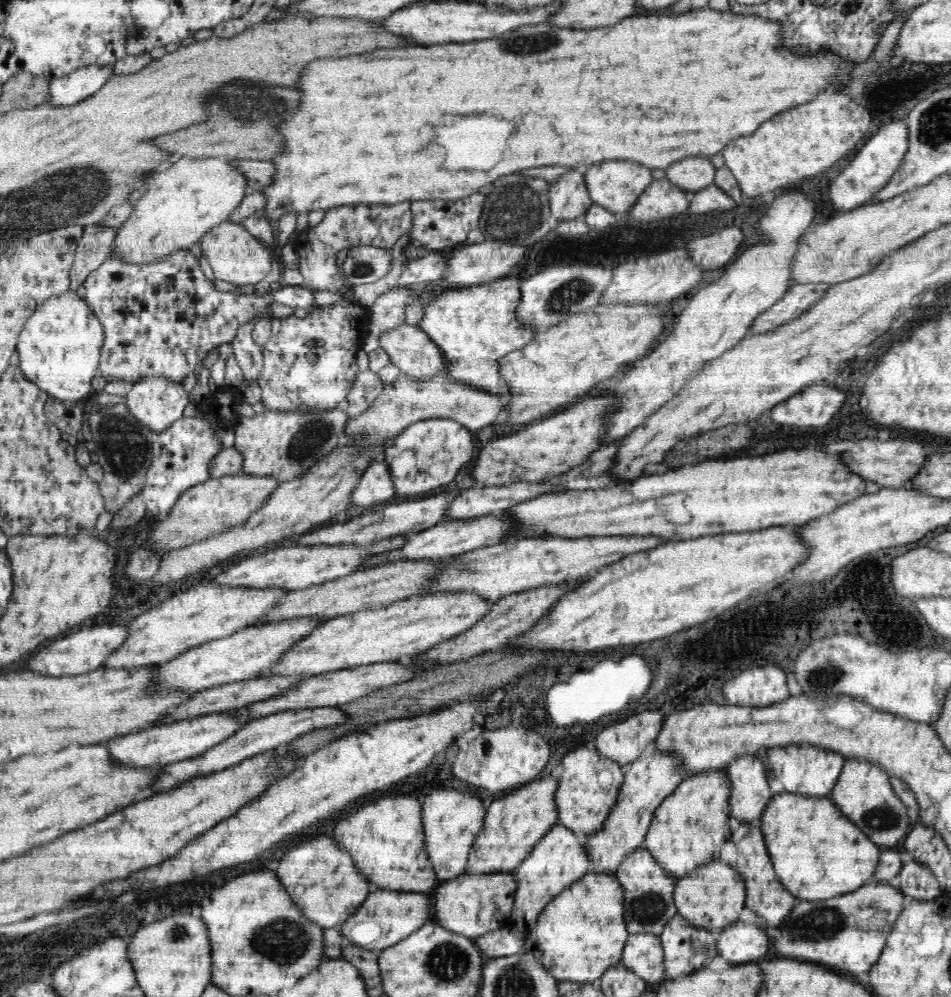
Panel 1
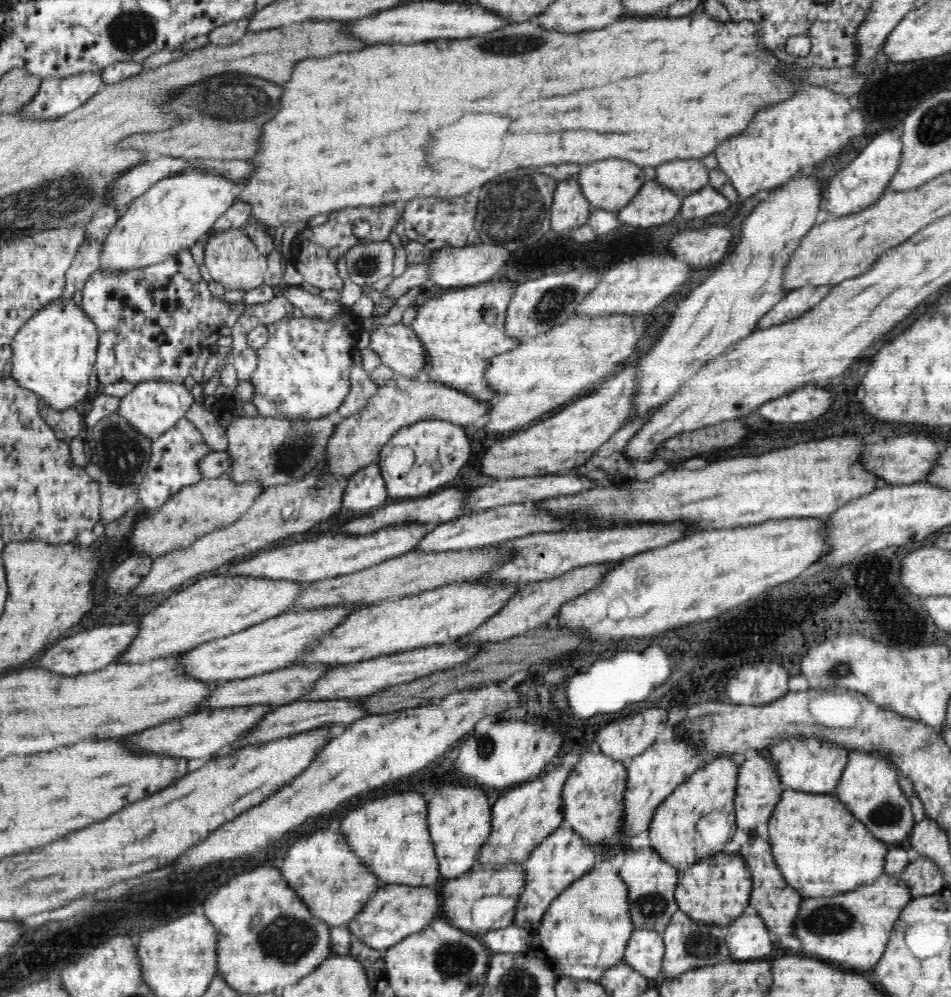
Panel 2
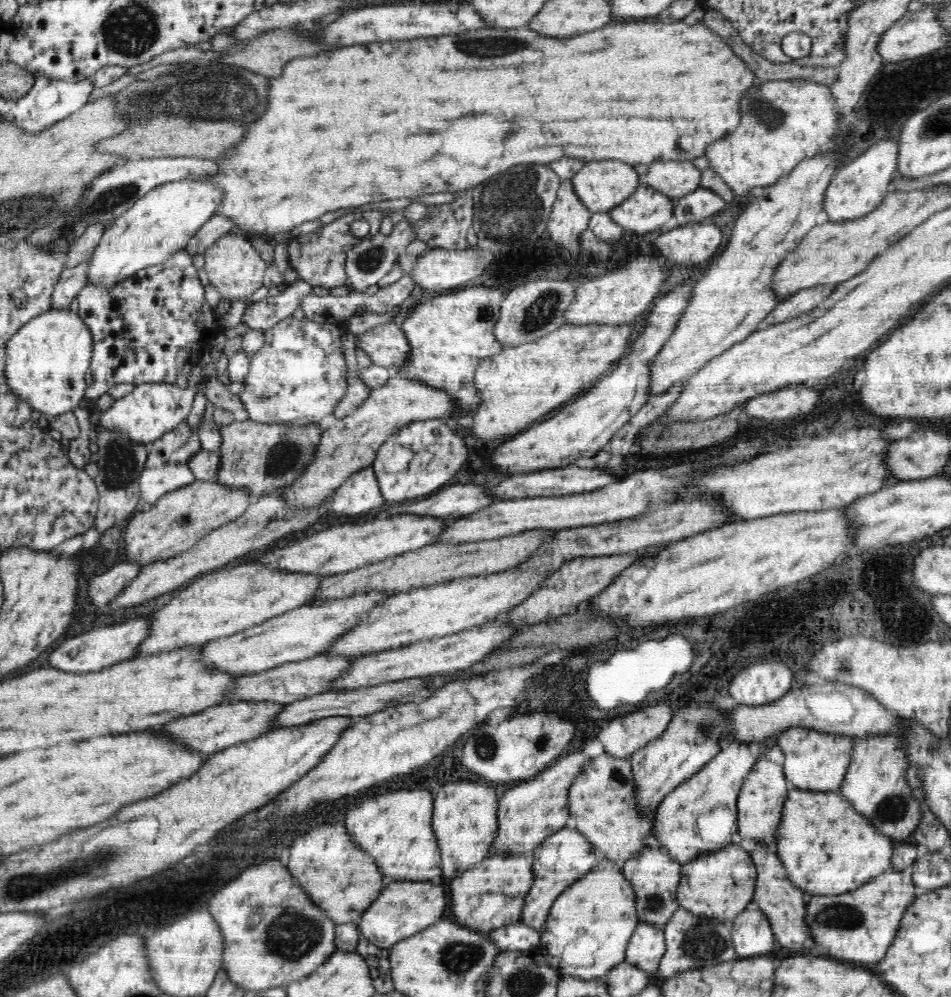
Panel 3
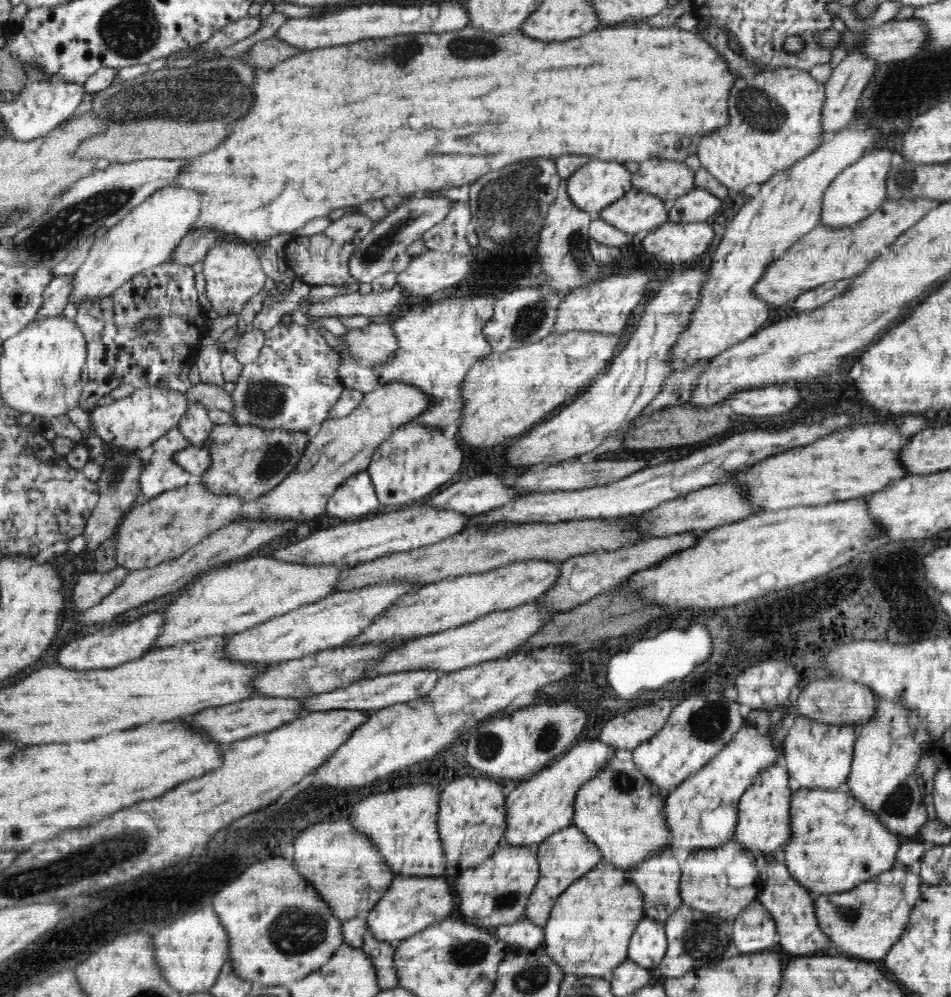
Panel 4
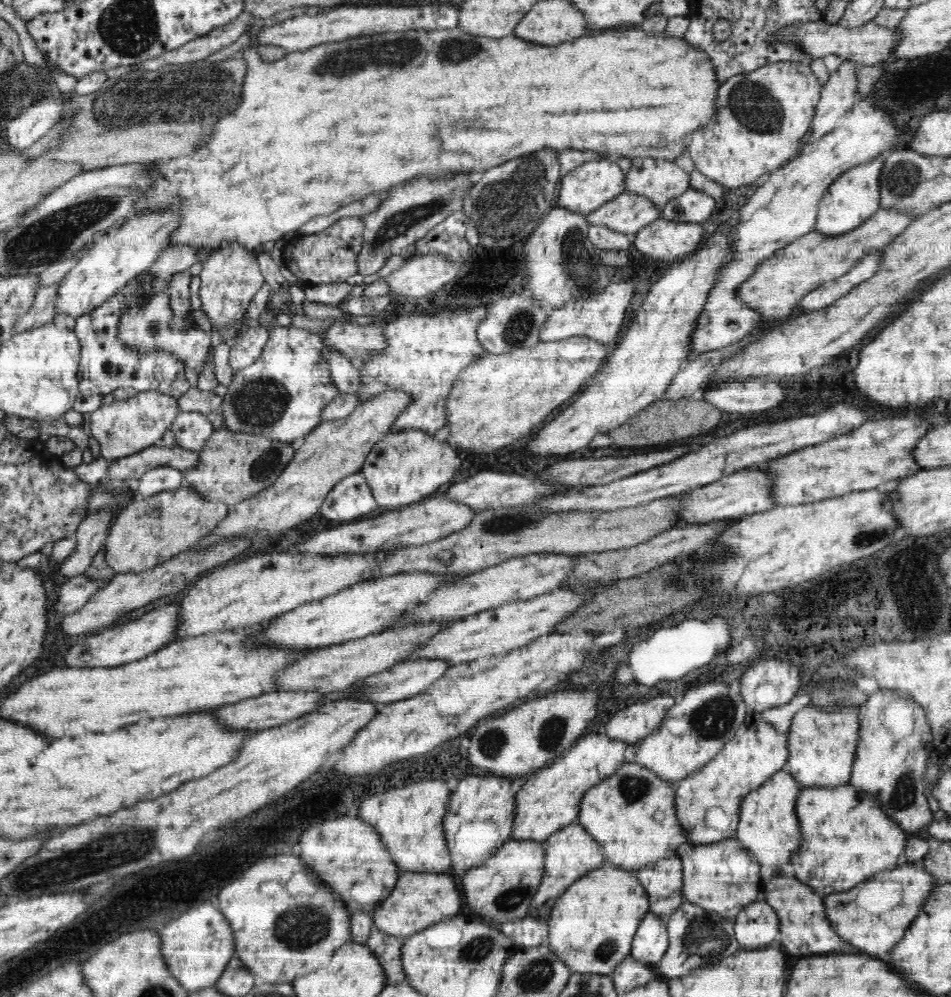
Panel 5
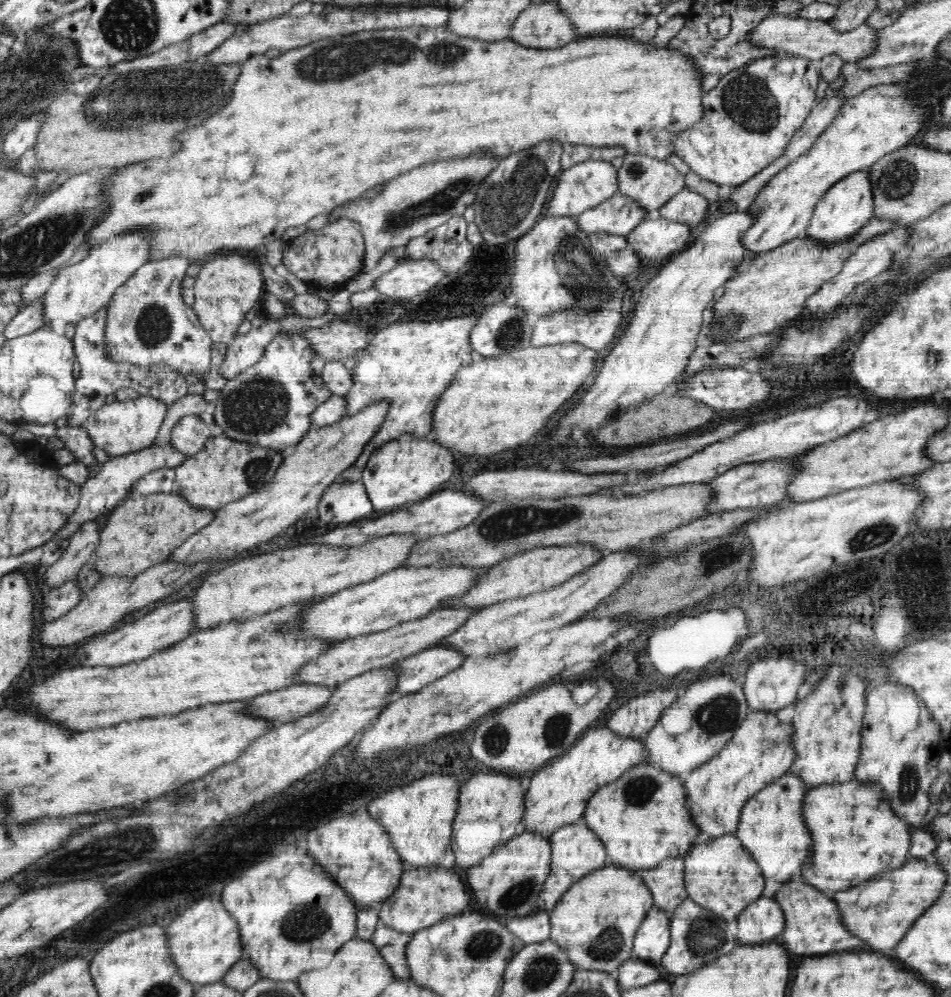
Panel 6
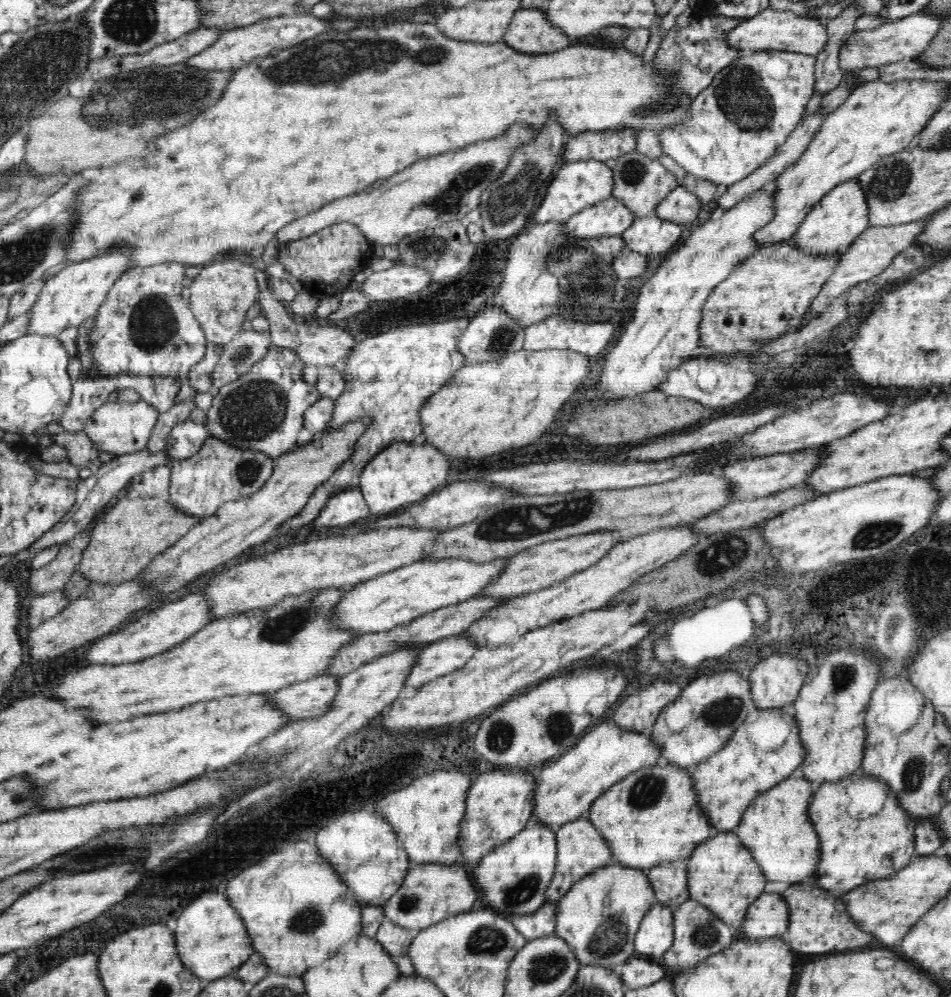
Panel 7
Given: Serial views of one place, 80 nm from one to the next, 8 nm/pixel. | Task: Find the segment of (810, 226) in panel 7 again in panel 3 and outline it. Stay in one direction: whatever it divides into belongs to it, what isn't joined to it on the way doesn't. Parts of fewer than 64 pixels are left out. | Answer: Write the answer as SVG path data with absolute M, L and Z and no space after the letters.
M878 140L860 156L855 156L851 162L837 169L826 189L823 202L828 220L844 222L870 214L891 190L891 180L897 172L898 151L899 144L894 140Z

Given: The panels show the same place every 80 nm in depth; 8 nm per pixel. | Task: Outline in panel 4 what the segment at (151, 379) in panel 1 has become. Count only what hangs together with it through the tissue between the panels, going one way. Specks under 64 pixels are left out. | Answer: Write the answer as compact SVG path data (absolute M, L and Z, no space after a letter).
M145 385L144 388L135 389L130 396L122 400L114 400L109 405L96 407L90 412L89 420L93 420L92 433L100 436L105 444L109 444L111 452L139 452L176 427L188 407L184 392Z

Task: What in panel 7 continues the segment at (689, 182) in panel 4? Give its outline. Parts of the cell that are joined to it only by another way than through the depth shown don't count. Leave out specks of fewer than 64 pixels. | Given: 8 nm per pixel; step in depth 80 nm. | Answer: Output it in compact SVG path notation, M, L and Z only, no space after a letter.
M628 152L617 159L616 165L611 168L613 172L613 191L611 196L621 200L630 212L638 217L652 216L652 212L660 201L666 198L670 191L680 186L680 182L658 159L650 159L638 152Z

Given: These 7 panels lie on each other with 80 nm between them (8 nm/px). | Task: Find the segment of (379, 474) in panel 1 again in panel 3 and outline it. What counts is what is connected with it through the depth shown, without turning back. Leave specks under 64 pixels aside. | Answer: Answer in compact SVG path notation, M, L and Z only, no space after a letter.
M371 466L350 475L335 492L330 514L356 516L374 510L379 512L386 504Z

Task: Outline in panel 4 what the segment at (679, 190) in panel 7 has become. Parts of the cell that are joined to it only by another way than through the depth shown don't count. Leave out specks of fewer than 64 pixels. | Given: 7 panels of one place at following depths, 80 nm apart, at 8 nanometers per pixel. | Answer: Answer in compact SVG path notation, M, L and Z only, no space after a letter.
M696 187L672 202L667 208L667 218L675 223L706 222L709 216L716 214L720 202L722 199L710 191Z

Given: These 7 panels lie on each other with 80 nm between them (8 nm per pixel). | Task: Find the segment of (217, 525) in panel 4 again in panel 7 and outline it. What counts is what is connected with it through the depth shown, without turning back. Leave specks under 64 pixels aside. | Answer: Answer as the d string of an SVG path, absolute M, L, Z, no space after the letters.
M132 494L118 500L91 525L91 539L77 571L92 583L120 584L129 581L202 520L178 511L167 496L139 497Z

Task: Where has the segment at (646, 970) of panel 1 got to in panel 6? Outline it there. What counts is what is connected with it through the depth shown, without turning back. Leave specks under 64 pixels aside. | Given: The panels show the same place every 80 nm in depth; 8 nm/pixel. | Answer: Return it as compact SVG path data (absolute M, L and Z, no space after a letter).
M652 906L633 940L633 958L656 964L670 946L670 914Z

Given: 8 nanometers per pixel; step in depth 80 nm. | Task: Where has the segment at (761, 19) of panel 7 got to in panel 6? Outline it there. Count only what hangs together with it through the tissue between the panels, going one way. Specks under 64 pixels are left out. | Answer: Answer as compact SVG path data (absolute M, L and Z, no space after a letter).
M770 13L750 34L750 43L762 49L776 50L779 54L806 57L817 63L826 55L840 55L846 63L858 62L861 58L871 55L876 49L878 30L862 24L852 32L838 32L832 29L830 22L824 20L806 20L781 16L780 13Z

